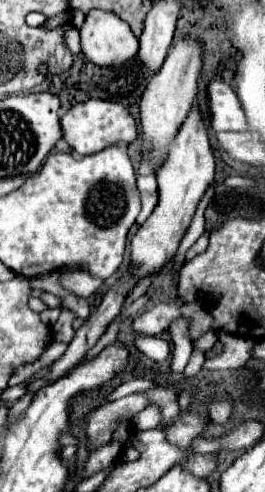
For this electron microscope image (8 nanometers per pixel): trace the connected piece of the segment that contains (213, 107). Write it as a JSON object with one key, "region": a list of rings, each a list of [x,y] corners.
{"region":[[[224,81],[208,83],[208,109],[212,131],[246,131],[248,121],[236,93]]]}

